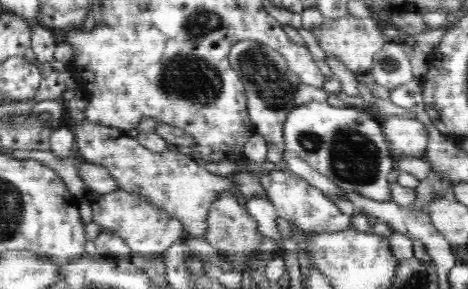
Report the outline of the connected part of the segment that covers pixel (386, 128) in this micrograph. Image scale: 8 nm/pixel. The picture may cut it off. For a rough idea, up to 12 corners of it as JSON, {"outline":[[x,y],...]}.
{"outline":[[390,115],[382,123],[392,159],[424,160],[429,128]]}

